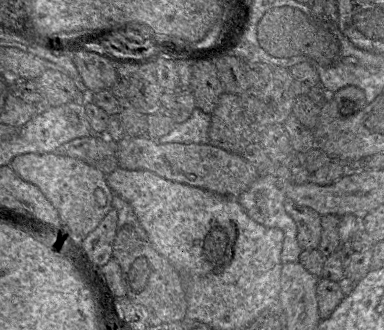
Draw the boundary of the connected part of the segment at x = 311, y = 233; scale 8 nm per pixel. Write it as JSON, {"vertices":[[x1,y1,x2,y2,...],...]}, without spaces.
{"vertices":[[287,197,284,201,284,207,296,223,297,240,302,250,317,249,322,235,322,216]]}

